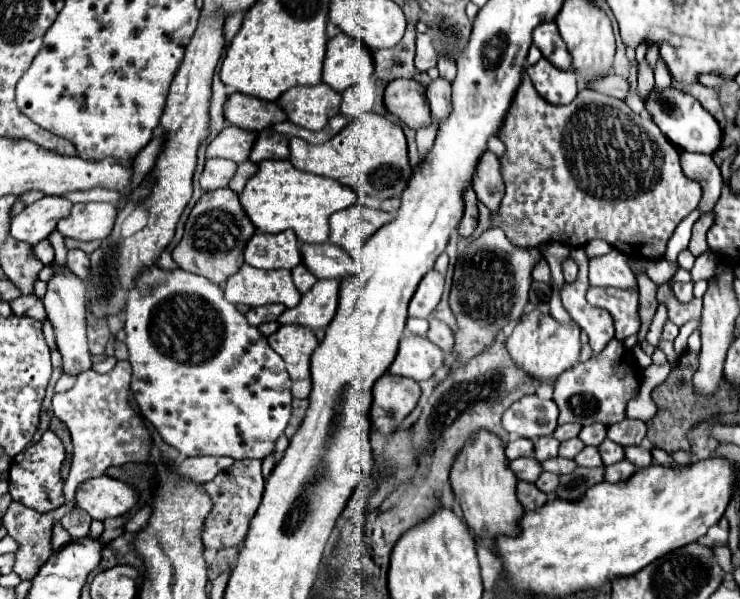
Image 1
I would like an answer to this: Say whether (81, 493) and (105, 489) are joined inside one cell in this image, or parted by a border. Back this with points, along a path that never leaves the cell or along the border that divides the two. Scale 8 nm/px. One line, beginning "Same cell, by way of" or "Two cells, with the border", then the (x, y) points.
Same cell, by way of (96, 492)

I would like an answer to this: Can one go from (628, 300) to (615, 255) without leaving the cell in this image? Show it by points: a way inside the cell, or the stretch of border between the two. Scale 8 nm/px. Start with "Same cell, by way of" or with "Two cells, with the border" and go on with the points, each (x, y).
Two cells, with the border (589, 285), (604, 288), (636, 288)

